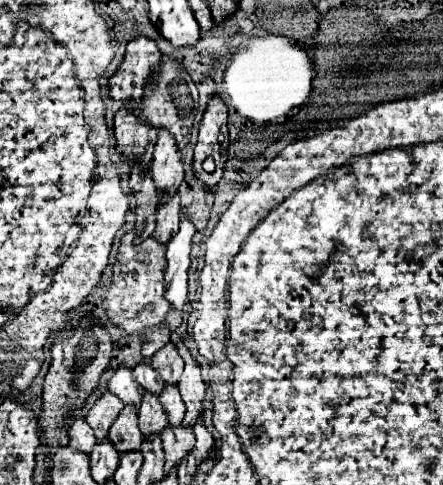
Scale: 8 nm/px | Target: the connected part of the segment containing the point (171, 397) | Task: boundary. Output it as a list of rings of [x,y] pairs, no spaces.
[[[165,384],[161,394],[159,394],[159,400],[161,400],[165,412],[169,412],[169,424],[171,426],[181,424],[183,416],[185,416],[185,404],[181,400],[181,394],[177,392],[177,386],[175,384]]]

